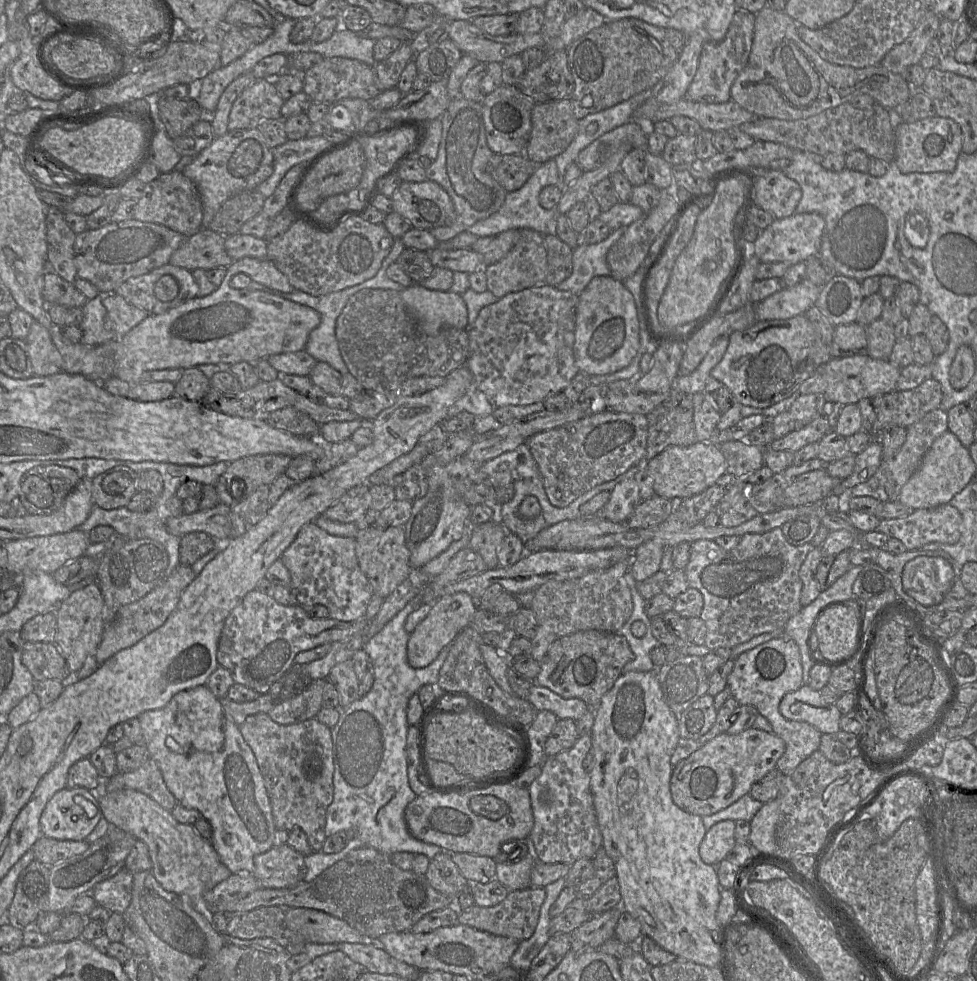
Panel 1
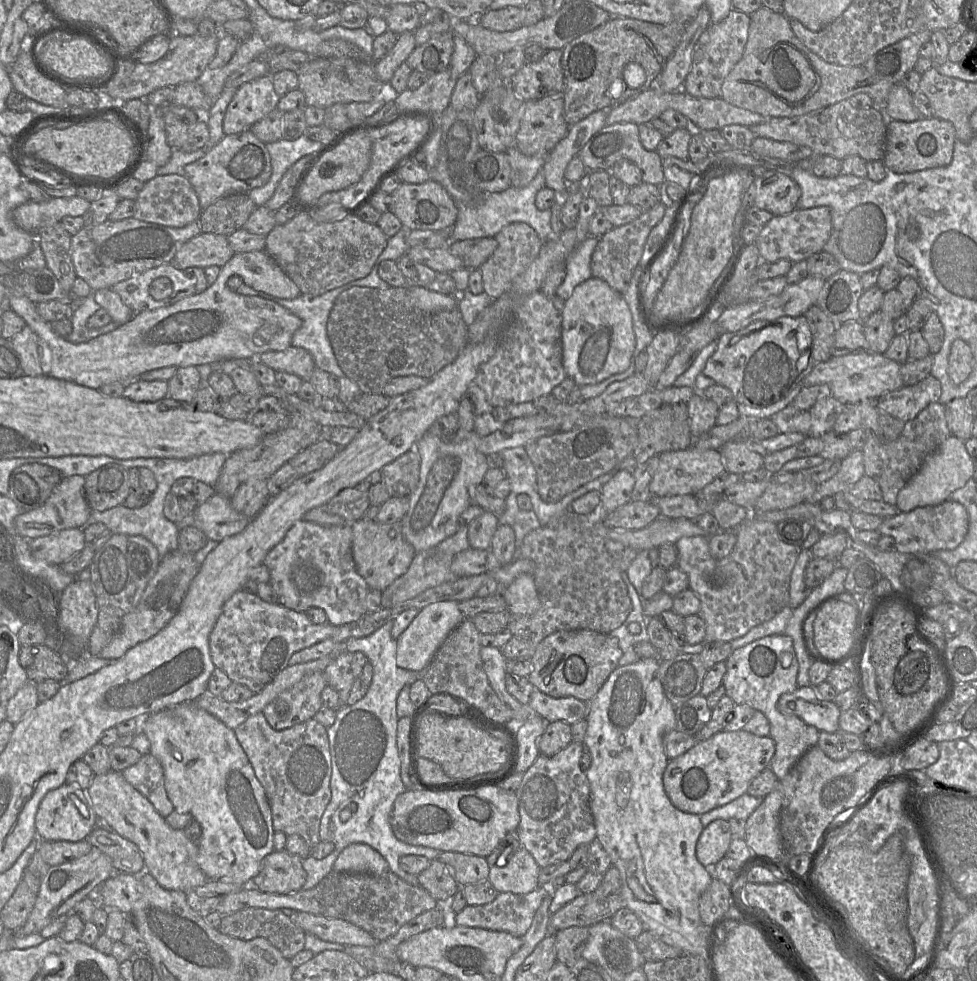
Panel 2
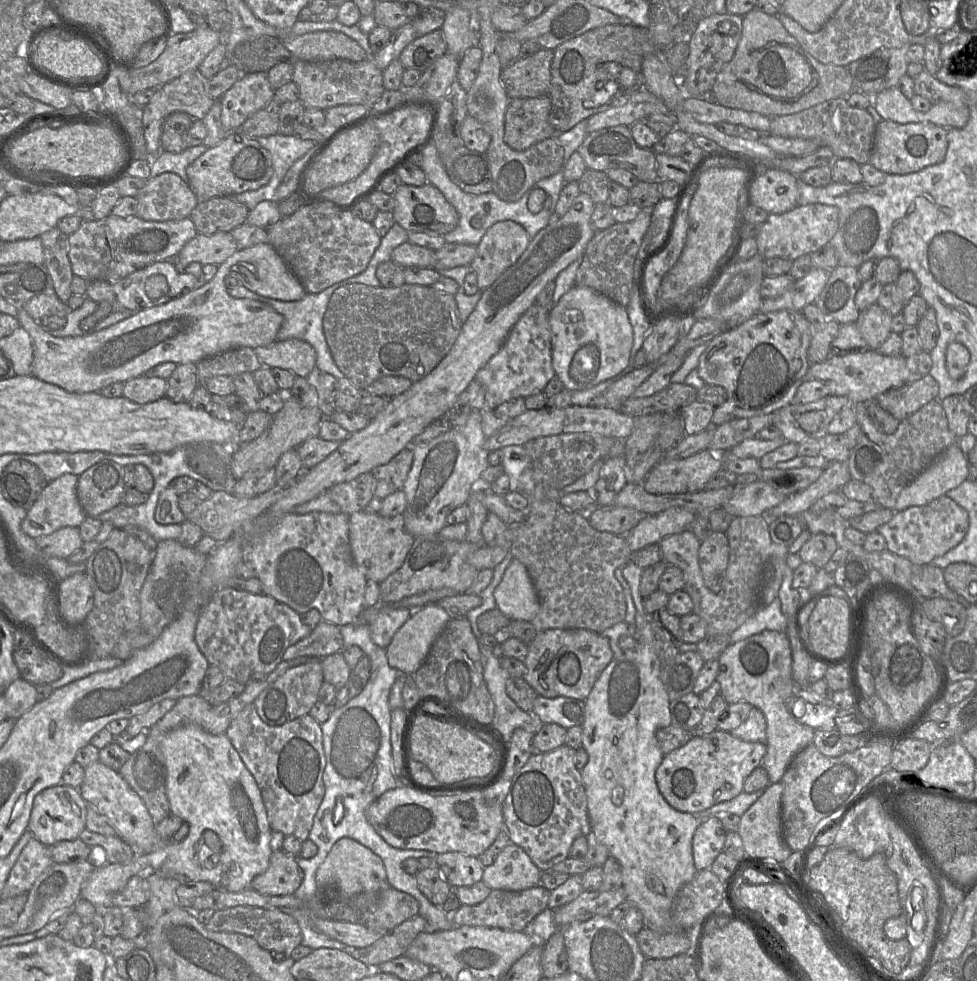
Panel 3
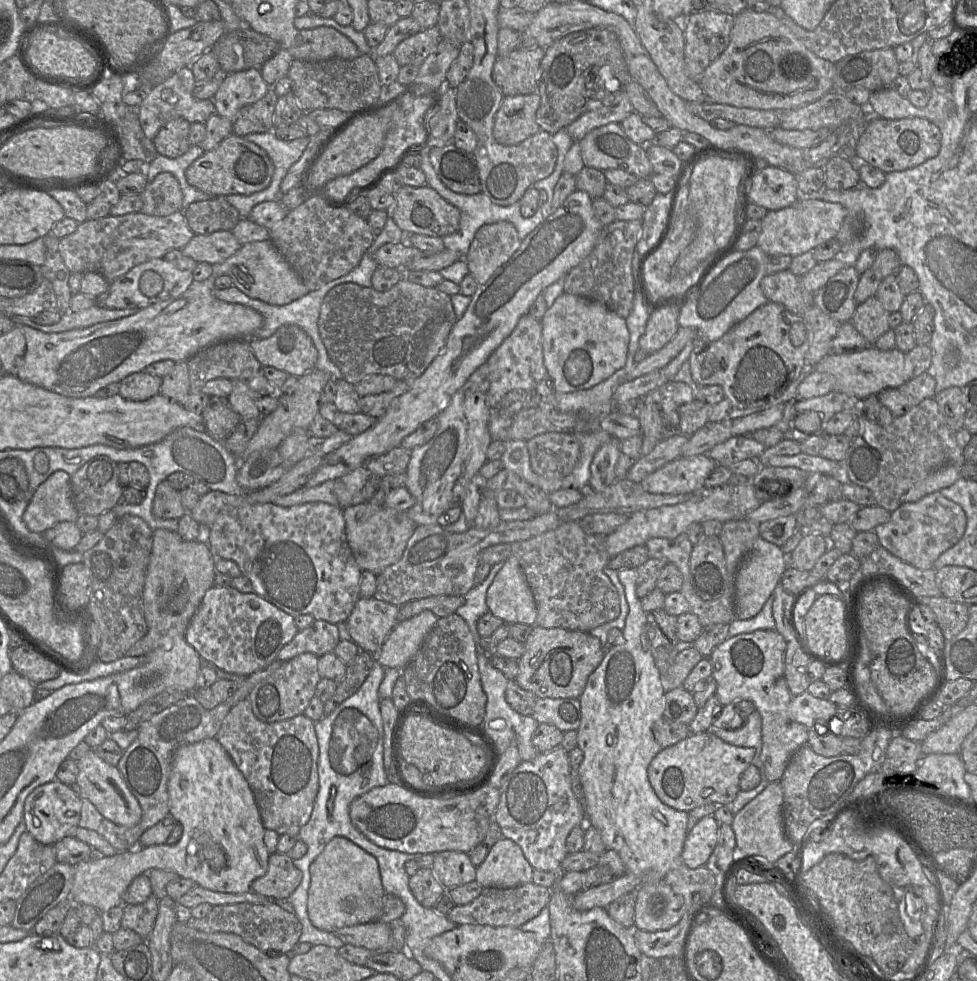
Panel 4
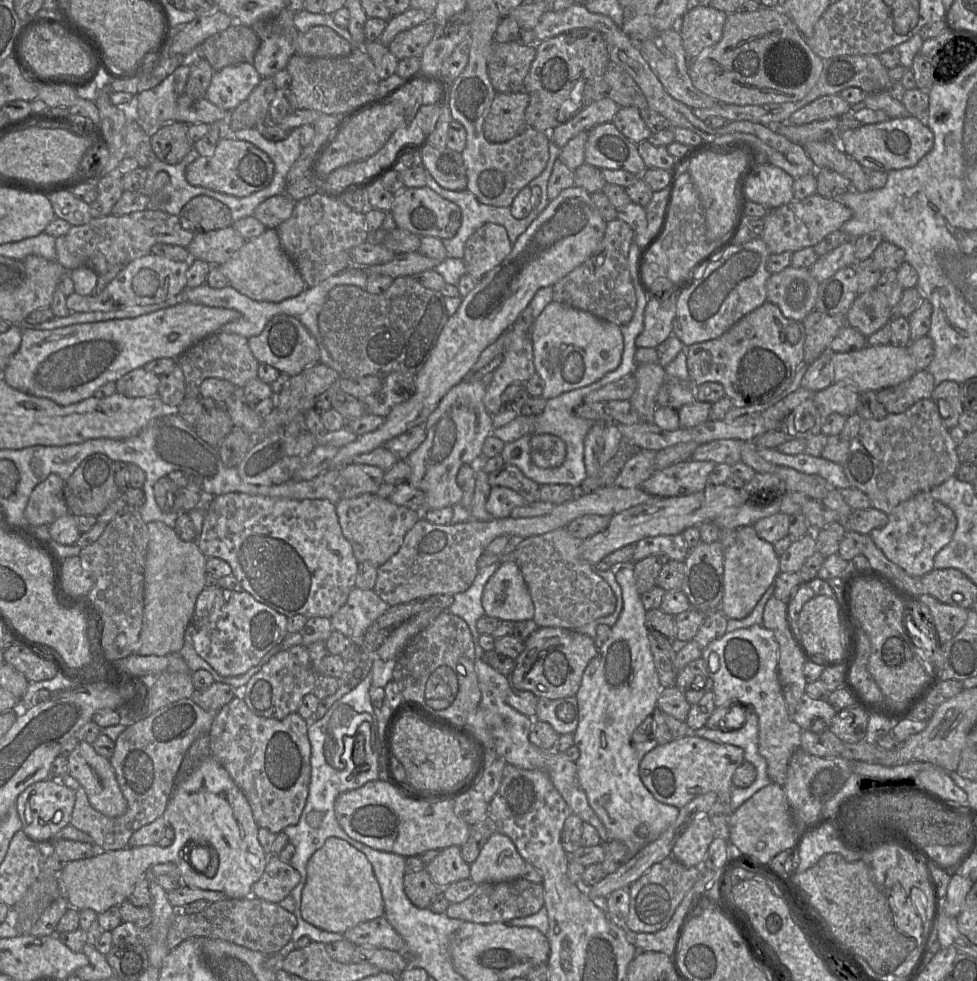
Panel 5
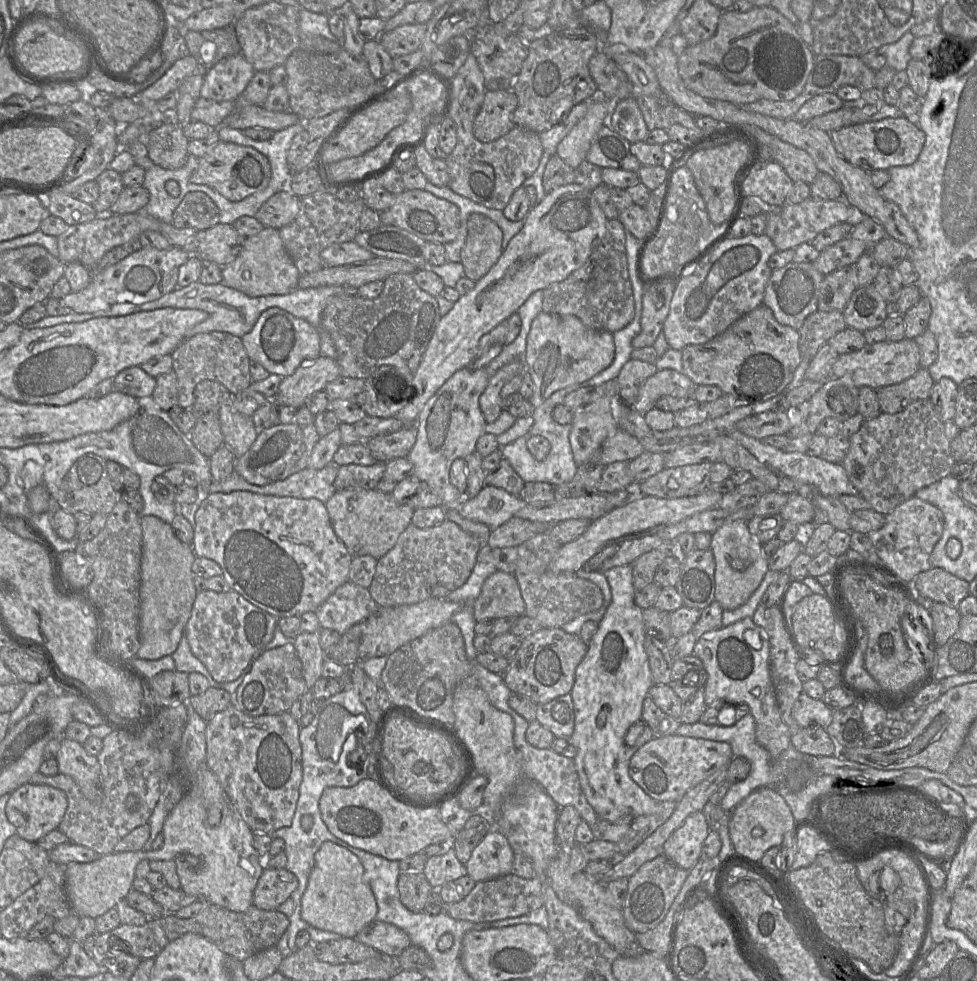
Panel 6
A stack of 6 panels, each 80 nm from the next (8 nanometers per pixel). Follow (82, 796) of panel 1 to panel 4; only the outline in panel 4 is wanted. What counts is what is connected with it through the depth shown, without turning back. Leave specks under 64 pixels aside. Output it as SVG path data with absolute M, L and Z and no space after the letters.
M53 780L36 787L26 797L22 820L25 822L26 831L39 843L54 845L59 840L70 836L70 831L78 826L81 806L80 797L70 786Z

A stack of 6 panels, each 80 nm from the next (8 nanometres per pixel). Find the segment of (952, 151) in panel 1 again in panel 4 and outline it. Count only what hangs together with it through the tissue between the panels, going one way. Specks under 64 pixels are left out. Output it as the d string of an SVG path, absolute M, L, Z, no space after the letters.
M909 117L899 120L872 119L856 144L856 159L868 163L884 173L904 171L916 167L938 155L941 131L927 119Z

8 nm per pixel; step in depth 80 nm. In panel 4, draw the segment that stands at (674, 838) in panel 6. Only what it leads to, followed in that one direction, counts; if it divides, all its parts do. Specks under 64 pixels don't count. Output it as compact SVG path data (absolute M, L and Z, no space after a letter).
M713 815L700 819L685 838L683 863L691 869L705 866L718 844L718 836L719 823Z

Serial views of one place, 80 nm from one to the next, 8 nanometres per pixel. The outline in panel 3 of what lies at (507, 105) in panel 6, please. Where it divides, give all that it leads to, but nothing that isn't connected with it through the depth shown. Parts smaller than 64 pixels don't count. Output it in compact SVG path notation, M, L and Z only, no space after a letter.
M548 95L511 99L505 112L505 143L521 151L559 134L549 123L550 109L551 100Z

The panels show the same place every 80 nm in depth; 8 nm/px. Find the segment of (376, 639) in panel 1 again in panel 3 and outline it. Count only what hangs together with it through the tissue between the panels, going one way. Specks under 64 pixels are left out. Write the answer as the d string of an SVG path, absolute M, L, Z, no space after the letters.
M356 623L342 625L340 632L343 646L358 646L369 658L371 675L362 692L343 707L331 711L328 720L321 724L326 765L323 773L325 794L314 816L308 839L318 848L317 854L308 859L297 858L304 872L304 879L293 895L306 904L316 900L319 888L316 871L331 848L341 838L351 838L378 855L384 864L389 886L410 894L419 902L418 915L427 920L425 932L449 930L454 927L450 917L441 907L433 905L419 890L415 876L406 873L402 862L408 858L432 857L437 853L426 850L398 849L389 845L373 828L366 817L367 808L383 793L398 787L394 776L391 745L391 707L389 694L397 678L406 675L392 668L387 659L386 648L376 645L368 625Z

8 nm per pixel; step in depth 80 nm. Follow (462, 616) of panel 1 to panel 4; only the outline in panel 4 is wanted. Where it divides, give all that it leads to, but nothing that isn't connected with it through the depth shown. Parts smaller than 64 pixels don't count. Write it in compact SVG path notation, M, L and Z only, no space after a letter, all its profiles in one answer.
M427 610L399 622L379 651L373 653L374 659L385 668L403 669L416 655L438 619L438 616Z

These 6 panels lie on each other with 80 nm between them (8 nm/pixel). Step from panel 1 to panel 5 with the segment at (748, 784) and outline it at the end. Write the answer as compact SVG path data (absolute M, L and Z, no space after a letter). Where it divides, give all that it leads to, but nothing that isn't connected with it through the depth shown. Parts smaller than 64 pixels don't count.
M688 735L667 744L658 744L649 751L639 764L639 775L656 800L678 809L708 792L716 793L718 800L728 805L734 787L734 772L743 762L744 750L740 747Z

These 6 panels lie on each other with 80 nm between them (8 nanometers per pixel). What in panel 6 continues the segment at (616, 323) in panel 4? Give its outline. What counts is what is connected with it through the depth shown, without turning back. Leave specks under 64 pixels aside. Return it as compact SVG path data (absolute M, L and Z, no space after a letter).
M541 311L532 322L526 345L528 373L534 382L530 403L537 408L554 392L591 379L609 367L614 357L613 333L591 329L573 315Z

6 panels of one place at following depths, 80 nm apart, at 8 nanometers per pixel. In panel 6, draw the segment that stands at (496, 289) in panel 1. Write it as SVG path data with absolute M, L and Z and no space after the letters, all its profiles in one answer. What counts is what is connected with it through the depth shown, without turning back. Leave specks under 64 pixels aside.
M472 213L467 220L467 237L461 250L465 277L477 282L503 253L503 232L490 218Z

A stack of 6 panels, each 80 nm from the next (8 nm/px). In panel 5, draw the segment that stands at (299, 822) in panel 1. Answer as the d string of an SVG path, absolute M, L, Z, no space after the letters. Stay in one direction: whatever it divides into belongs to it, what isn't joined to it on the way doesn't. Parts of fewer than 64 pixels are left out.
M239 692L230 703L215 714L208 733L210 756L221 764L243 792L258 827L265 828L275 835L282 832L284 828L299 822L307 801L311 780L311 744L307 731L306 720L296 712L281 720L254 715Z

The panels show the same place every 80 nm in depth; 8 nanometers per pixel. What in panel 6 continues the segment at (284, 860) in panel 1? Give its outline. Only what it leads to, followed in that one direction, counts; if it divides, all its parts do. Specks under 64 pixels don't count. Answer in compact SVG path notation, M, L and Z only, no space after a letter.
M265 869L254 889L253 905L265 911L277 910L297 887L297 877L287 869Z

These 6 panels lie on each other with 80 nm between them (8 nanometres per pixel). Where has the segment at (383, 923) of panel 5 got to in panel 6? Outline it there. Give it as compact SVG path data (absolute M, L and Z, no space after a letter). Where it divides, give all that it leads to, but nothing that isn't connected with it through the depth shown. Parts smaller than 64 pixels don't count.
M378 920L365 926L354 938L385 956L395 958L411 945L410 937L406 932L394 924Z

